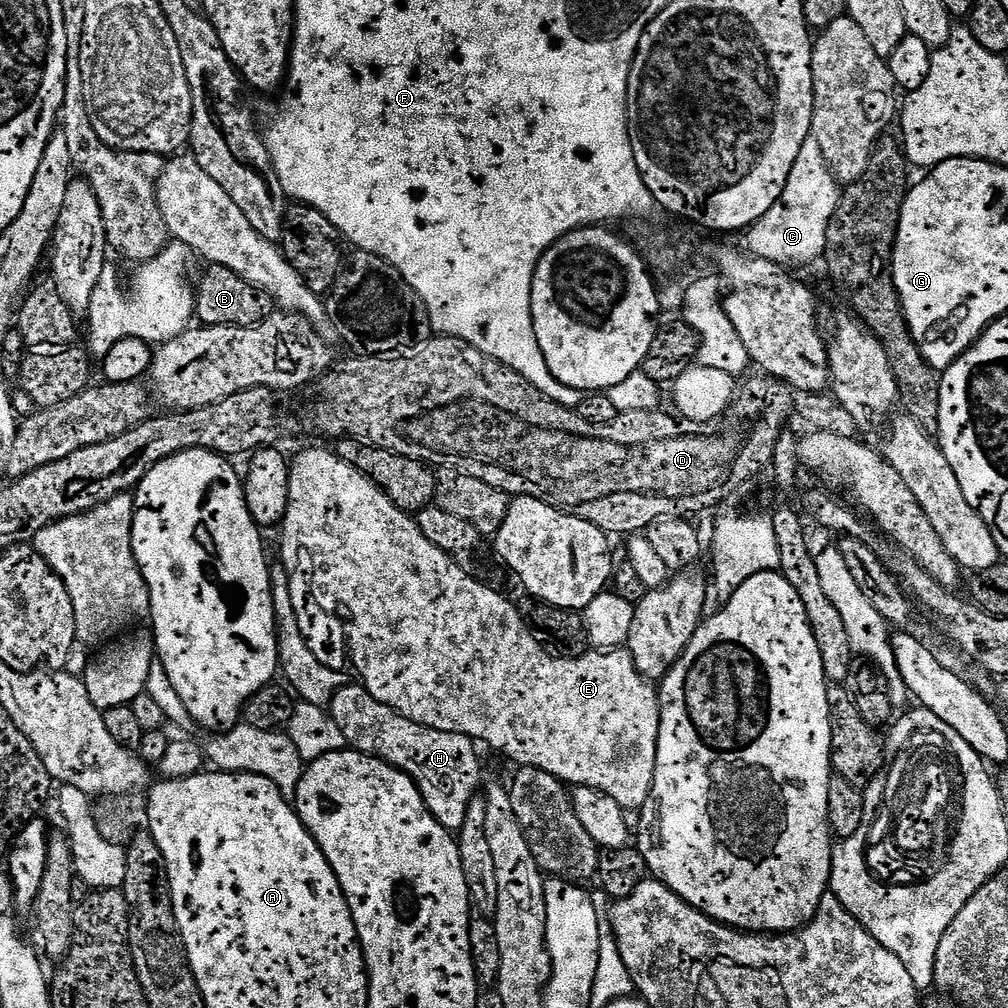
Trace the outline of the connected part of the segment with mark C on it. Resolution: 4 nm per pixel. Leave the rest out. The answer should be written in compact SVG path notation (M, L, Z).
M810 135L800 148L782 197L763 218L747 229L747 251L756 259L772 261L783 268L818 262L824 254L830 218L842 196L841 185L822 157L818 140Z

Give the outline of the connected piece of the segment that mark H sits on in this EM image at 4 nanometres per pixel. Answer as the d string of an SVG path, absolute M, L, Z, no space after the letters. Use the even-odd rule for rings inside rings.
M339 688L332 698L336 703L335 716L340 716L340 724L348 728L346 740L352 736L348 744L353 749L367 752L369 756L378 756L405 772L420 788L432 817L452 830L459 829L473 803L472 795L482 784L482 780L472 780L472 776L468 776L468 772L472 772L472 764L468 764L468 744L460 740L462 734L415 724L382 702L372 704L374 697L368 700L371 694L364 696L364 693L366 689L362 692L343 692Z

